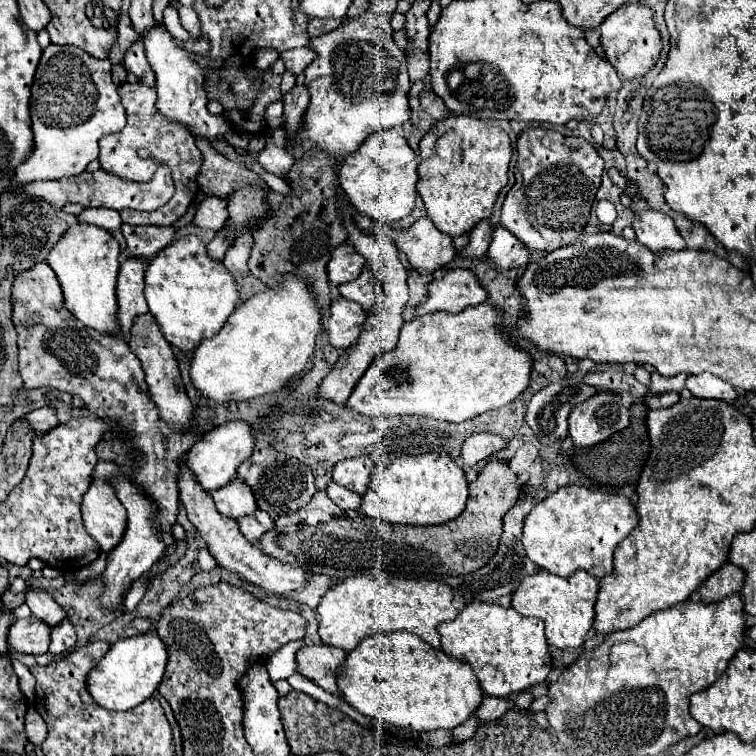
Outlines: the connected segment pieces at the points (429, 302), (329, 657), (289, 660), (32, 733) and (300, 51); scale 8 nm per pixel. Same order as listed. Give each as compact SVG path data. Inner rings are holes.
M447 270L441 280L427 284L427 300L413 312L415 318L433 312L461 312L467 306L485 302L487 294L469 270Z
M303 646L297 652L297 674L309 678L323 690L339 694L335 684L335 674L345 660L345 652L333 646Z
M293 640L293 642L281 646L277 652L273 652L273 656L269 656L265 660L265 666L267 666L271 680L289 678L295 672L295 652L301 646L303 646L303 640Z
M31 706L27 712L27 720L25 720L25 730L27 730L27 738L29 742L33 742L35 746L41 746L47 738L47 726L43 722L43 718L37 714L37 710Z
M303 46L303 48L285 50L285 52L279 54L279 58L285 62L287 72L291 72L293 76L299 76L305 70L305 66L311 64L311 60L315 58L315 52L311 48L307 48L307 46Z

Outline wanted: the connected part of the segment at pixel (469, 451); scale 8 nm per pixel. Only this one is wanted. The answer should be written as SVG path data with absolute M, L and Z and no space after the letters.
M485 432L473 434L461 446L461 462L463 466L475 466L477 462L493 456L505 446L507 446L507 440L497 434L485 434Z

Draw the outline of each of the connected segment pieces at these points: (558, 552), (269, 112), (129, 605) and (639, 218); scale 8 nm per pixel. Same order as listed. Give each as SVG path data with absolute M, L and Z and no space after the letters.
M563 486L541 500L525 518L523 548L529 560L551 574L567 578L577 570L585 570L601 580L613 572L613 550L631 534L637 522L637 512L625 496L593 492L583 486Z
M281 100L267 106L265 122L269 124L269 128L279 128L283 124L283 104L281 104Z
M145 579L136 580L124 599L123 611L127 613L132 612L136 608L137 604L143 598L145 592L147 591L147 588L148 588L147 580Z
M639 210L635 212L631 228L635 230L637 240L647 246L651 252L661 250L683 250L685 242L681 234L675 230L673 220L655 210Z

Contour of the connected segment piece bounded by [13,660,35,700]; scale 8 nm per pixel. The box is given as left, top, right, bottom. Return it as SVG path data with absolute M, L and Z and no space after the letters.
M13 660L13 668L15 668L15 674L19 676L19 686L21 686L23 694L27 696L27 700L33 700L35 698L35 678L33 678L33 674L29 672L27 666L23 666L17 660Z

